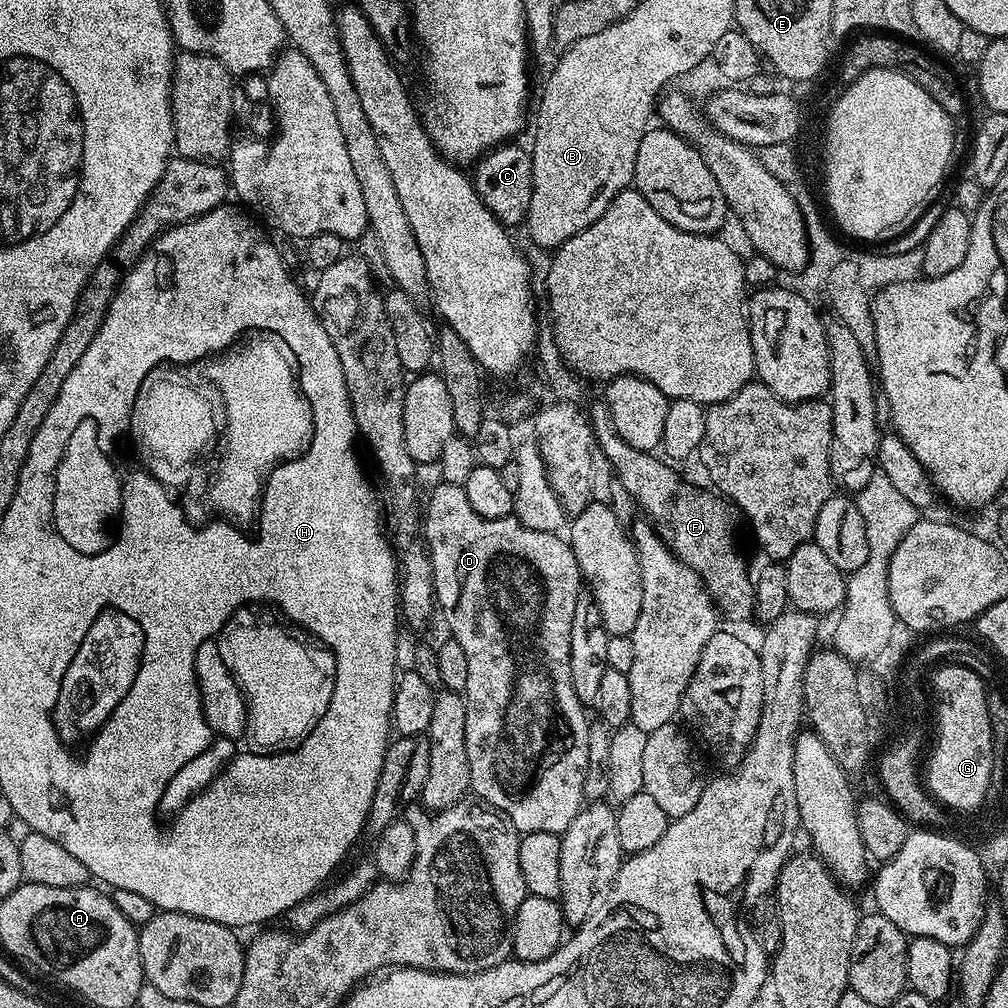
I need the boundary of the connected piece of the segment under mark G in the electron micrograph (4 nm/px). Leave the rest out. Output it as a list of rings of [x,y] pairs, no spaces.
[[[944,662],[935,669],[936,677],[932,680],[932,688],[936,691],[936,724],[934,720],[934,736],[936,732],[936,745],[932,748],[932,757],[927,757],[926,768],[928,764],[928,778],[926,774],[926,788],[929,793],[945,809],[949,809],[951,804],[960,804],[960,808],[972,808],[972,804],[980,804],[980,796],[984,796],[984,788],[988,784],[988,768],[992,768],[992,760],[988,760],[988,748],[992,748],[992,744],[988,744],[988,712],[984,712],[984,698],[989,693],[989,689],[984,686],[984,680],[972,668],[963,668],[960,664],[952,664],[953,662]]]

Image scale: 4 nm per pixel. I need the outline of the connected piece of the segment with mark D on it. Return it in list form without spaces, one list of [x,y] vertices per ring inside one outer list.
[[[437,483],[432,497],[426,500],[422,508],[422,540],[428,550],[432,563],[432,577],[436,591],[438,612],[444,615],[448,623],[451,639],[462,646],[466,654],[467,677],[463,698],[466,702],[466,758],[470,758],[472,771],[471,791],[477,792],[479,799],[487,807],[497,811],[517,833],[555,832],[563,834],[574,822],[585,803],[582,782],[586,778],[586,758],[588,757],[588,725],[589,713],[584,703],[574,694],[574,682],[570,679],[570,622],[574,622],[574,606],[582,591],[580,567],[572,553],[572,545],[563,535],[554,532],[530,530],[515,515],[502,518],[482,518],[482,514],[474,514],[474,506],[470,506],[470,498],[466,498],[466,490],[462,484]]]

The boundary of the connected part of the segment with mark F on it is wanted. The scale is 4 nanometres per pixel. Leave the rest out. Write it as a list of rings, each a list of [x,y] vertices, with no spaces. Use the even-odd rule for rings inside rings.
[[[597,398],[592,409],[587,409],[586,415],[592,425],[594,444],[599,455],[601,452],[612,463],[621,486],[640,503],[641,510],[649,516],[645,517],[651,521],[673,554],[697,572],[717,609],[732,620],[751,621],[756,607],[756,590],[753,577],[750,572],[748,576],[748,568],[736,549],[736,532],[732,529],[729,505],[711,491],[703,492],[700,488],[683,484],[676,477],[672,469],[675,467],[671,463],[665,462],[659,455],[638,450],[623,440],[614,431],[607,400]]]

